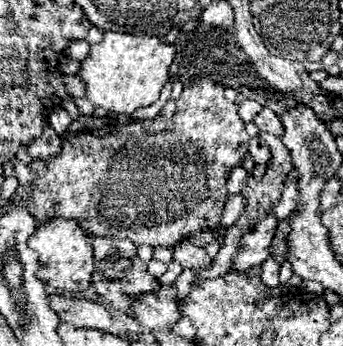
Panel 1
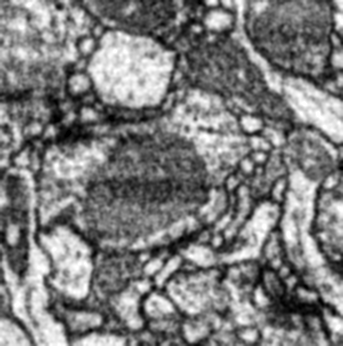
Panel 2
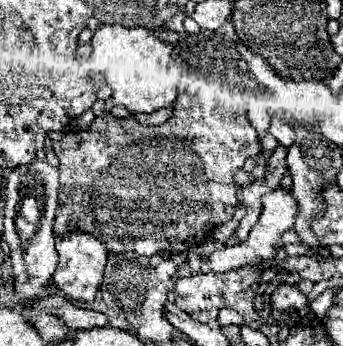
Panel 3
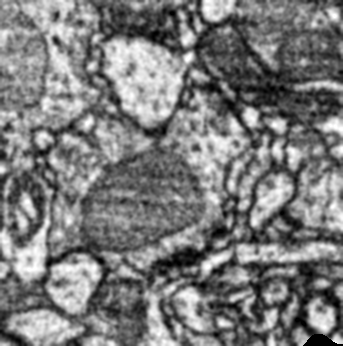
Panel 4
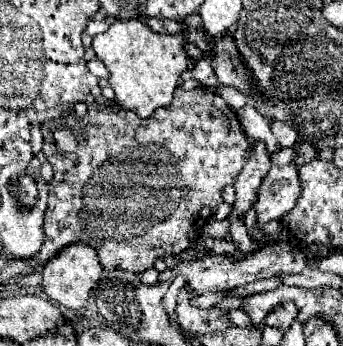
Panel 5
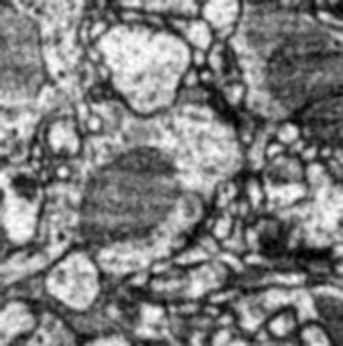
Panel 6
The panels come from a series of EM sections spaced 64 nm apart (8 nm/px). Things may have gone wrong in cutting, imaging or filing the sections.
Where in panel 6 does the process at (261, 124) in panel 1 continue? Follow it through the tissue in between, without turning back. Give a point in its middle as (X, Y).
(288, 133)

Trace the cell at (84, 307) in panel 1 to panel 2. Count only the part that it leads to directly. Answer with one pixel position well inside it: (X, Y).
(80, 320)

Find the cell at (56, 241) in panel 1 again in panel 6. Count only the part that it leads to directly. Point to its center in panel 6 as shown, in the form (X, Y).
(74, 282)

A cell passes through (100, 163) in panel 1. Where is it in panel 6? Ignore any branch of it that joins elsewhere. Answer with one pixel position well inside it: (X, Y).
(136, 193)

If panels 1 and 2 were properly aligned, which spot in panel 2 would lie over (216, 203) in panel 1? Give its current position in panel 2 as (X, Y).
(218, 204)

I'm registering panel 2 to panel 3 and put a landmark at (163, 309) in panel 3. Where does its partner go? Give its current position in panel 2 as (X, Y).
(147, 304)

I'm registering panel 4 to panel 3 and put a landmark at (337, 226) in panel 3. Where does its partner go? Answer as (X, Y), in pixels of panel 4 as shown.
(326, 212)

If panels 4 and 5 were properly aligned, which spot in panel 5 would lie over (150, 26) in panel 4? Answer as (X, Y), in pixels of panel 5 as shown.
(146, 15)

